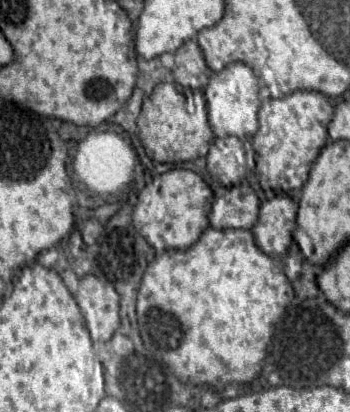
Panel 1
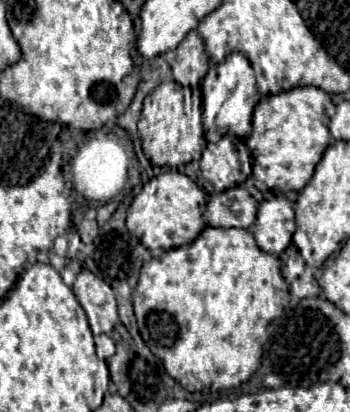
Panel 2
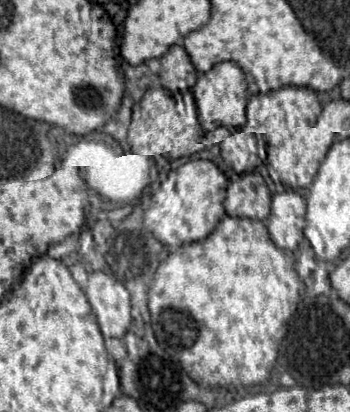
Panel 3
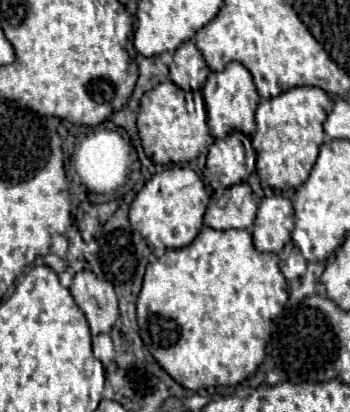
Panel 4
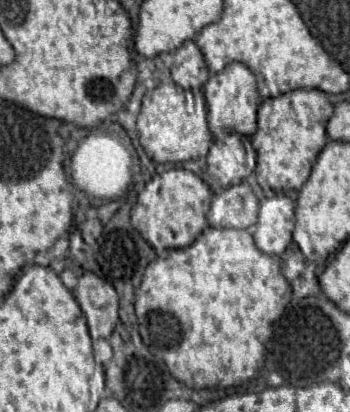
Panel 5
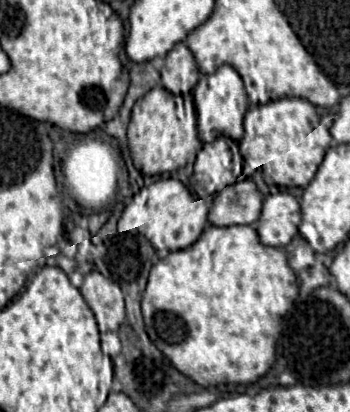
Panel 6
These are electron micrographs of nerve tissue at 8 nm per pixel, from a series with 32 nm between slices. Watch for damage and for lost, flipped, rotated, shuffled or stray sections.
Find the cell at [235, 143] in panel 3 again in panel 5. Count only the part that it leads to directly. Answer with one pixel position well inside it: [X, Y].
[232, 159]

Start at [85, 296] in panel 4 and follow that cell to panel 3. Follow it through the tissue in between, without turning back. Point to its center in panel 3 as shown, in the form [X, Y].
[110, 300]

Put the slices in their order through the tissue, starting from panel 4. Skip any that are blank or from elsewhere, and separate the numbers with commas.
4, 6, 2, 5, 3, 1

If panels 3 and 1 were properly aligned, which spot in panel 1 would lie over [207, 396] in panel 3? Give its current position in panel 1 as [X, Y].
[193, 396]

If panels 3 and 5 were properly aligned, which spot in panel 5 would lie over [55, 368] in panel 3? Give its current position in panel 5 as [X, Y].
[48, 372]

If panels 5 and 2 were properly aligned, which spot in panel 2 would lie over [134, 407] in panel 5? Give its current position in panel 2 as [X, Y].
[137, 403]

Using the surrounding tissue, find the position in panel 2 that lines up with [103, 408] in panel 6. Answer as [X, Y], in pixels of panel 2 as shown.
[98, 411]

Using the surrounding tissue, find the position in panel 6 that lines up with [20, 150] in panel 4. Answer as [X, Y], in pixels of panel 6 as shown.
[11, 152]

